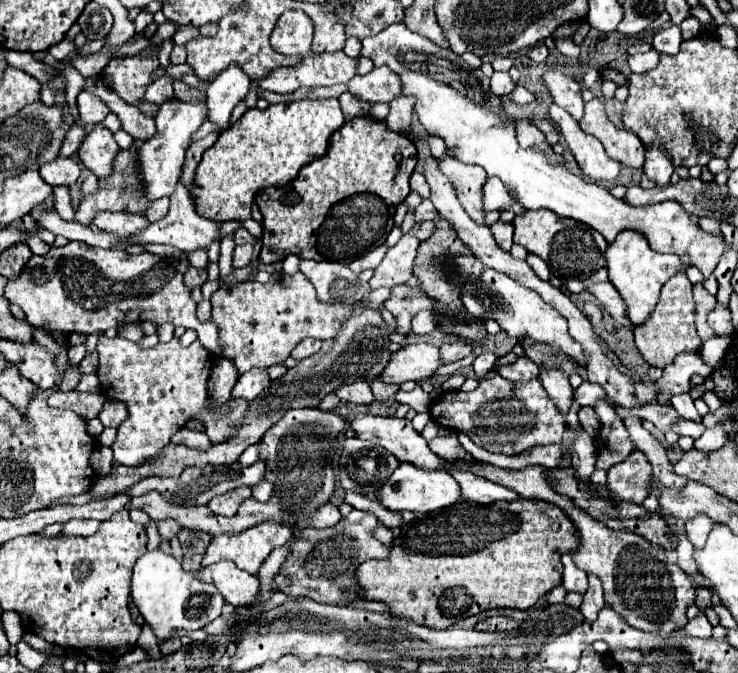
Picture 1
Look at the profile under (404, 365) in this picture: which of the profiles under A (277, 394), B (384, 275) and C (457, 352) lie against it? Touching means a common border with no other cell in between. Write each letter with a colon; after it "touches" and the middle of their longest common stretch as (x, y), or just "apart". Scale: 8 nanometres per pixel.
A: touches (385, 365)
B: apart
C: touches (439, 354)

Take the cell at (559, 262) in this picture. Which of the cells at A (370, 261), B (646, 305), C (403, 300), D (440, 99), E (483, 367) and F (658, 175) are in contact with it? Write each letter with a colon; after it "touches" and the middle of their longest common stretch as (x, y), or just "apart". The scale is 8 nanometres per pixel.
A: apart
B: touches (604, 255)
C: apart
D: touches (574, 219)
E: apart
F: apart

